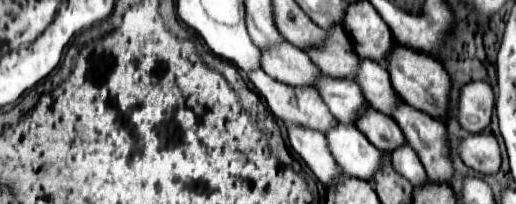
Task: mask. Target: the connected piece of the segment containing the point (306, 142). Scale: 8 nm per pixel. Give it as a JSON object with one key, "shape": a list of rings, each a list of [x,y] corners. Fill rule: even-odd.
{"shape":[[[289,127],[287,131],[293,151],[301,155],[301,159],[311,167],[311,171],[325,187],[333,185],[341,171],[327,147],[325,135],[321,135],[321,131],[313,131],[307,127]]]}

